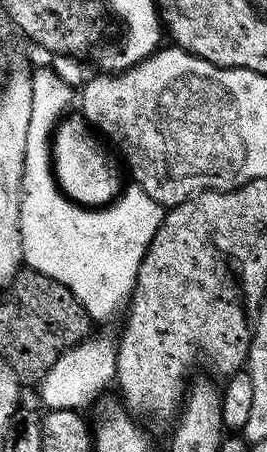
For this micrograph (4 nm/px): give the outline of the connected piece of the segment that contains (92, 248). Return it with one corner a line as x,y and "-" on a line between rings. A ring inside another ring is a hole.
42,68
38,73
30,76
30,85
32,86
32,118
28,121
28,136
24,138
24,170
22,171
22,197
20,198
20,238
24,241
24,264
29,271
39,272
48,278
52,278
56,282
60,282
64,286
68,286
72,290
74,297
84,306
84,310
90,315
91,321
106,320
118,308
121,302
133,291
134,280
138,276
138,267
144,258
144,254
148,250
148,246
152,242
152,238
156,234
156,230
162,225
162,217
164,209
162,205
157,204
152,198
148,198
148,194
144,194
144,190
137,186
130,186
130,189
123,191
113,202
105,206
83,206
74,203
69,196
62,193
57,180
54,178
54,162
52,159
52,129
59,123
58,108
66,108
70,104
70,99
75,99
76,92
69,88
56,73
50,68

